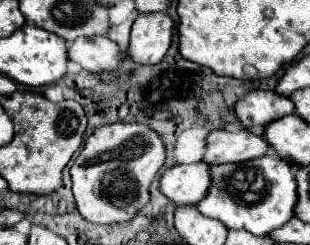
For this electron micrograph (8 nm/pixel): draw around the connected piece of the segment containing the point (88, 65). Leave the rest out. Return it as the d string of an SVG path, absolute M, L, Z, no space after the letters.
M106 36L78 38L72 42L68 54L72 62L78 62L84 70L94 74L118 70L124 60L120 46Z

